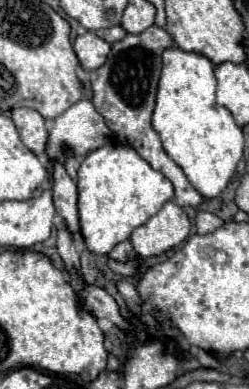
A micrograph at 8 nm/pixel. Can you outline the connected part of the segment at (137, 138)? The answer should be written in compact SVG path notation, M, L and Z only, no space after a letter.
M152 25L150 29L136 35L126 35L122 41L112 43L106 63L100 69L90 71L90 81L94 89L92 103L98 109L98 113L106 119L108 127L114 131L120 143L128 143L132 149L138 151L142 159L146 159L156 171L162 171L172 181L174 197L178 205L198 207L204 201L204 197L190 185L190 181L186 181L186 175L182 173L182 169L162 149L162 141L152 127L156 85L158 85L160 69L162 69L162 51L170 47L172 43L174 41L166 33L166 29L158 25Z

